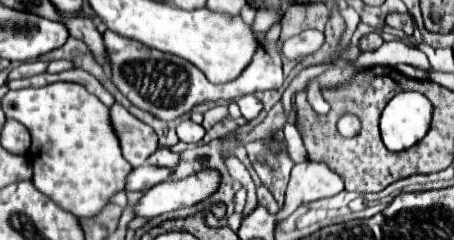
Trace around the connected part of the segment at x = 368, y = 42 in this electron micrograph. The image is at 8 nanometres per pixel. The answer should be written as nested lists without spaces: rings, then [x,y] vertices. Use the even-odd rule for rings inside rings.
[[[373,31],[373,33],[367,33],[365,37],[361,37],[359,49],[361,51],[375,51],[375,49],[379,49],[379,45],[383,45],[383,39],[377,31]]]

